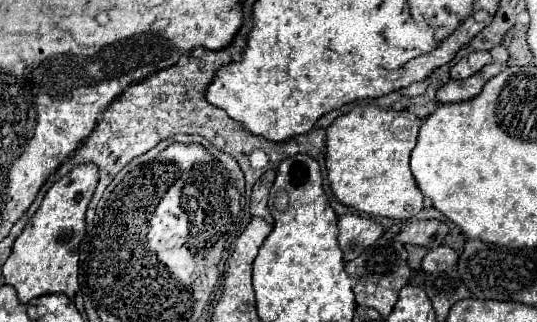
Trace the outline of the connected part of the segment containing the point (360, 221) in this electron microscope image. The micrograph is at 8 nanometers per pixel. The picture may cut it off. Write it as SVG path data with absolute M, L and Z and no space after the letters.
M345 214L339 218L339 248L343 252L343 260L353 260L363 248L373 244L381 234L383 226L367 216Z

